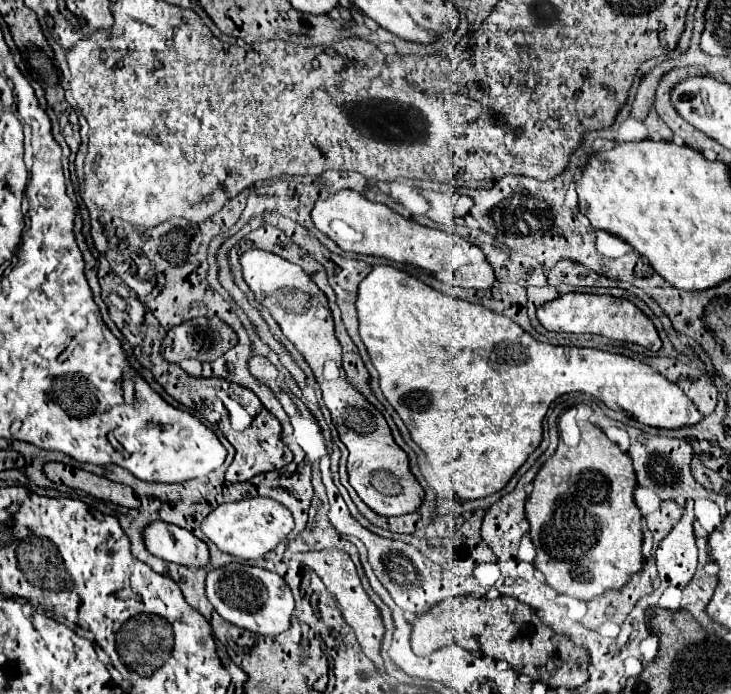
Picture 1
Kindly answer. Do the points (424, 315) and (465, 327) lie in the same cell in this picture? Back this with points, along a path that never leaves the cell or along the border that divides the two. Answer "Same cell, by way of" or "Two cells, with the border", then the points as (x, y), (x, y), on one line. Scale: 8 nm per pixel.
Same cell, by way of (442, 326)

